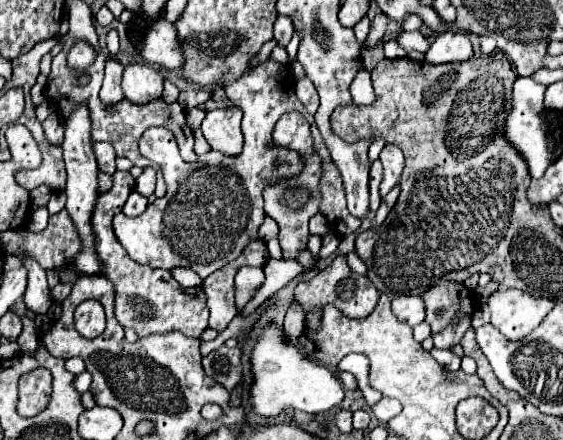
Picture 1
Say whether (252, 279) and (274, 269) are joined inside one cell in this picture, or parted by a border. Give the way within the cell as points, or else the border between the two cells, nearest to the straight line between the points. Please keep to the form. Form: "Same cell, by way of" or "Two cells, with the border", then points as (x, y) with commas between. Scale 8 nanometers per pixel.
Two cells, with the border (239, 311), (244, 309), (245, 306), (251, 300), (254, 299), (259, 289), (264, 284), (265, 274), (263, 272), (263, 268)

